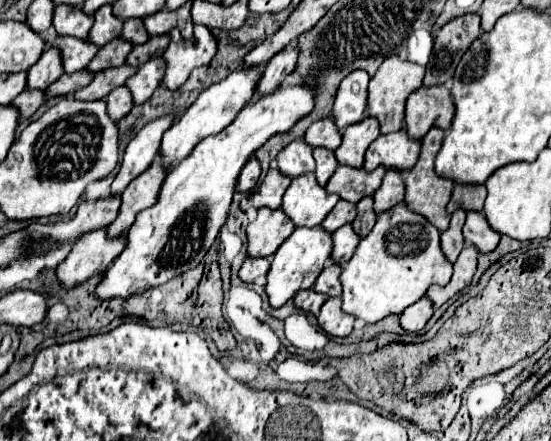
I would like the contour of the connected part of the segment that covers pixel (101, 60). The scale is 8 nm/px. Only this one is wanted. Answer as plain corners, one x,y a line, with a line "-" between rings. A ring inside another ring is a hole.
112,39
112,43
106,43
98,53
96,57
88,63
88,69
90,71
104,71
108,67
120,67
126,63
126,57
128,53
132,51
132,45
130,43
124,43
124,39

